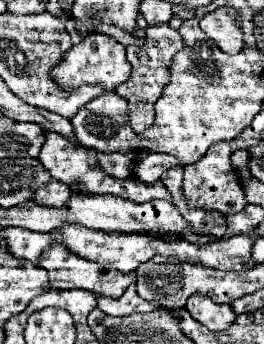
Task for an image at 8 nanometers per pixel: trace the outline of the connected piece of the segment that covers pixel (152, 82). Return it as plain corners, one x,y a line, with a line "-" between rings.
161,24
161,26
147,26
145,28
145,44
141,46
127,46
127,60
133,66
133,74
129,78
129,82
117,86
117,94
123,96
129,102
129,124
133,128
133,132
145,132
153,120
155,120
155,102
159,100
161,92
165,90
165,86
169,84
169,68
173,62
173,56
185,46
179,30
171,28
169,24

